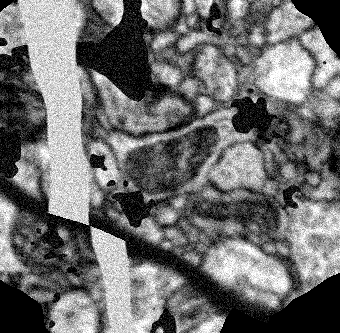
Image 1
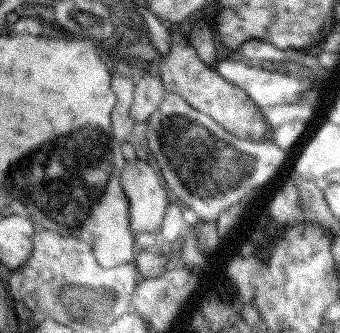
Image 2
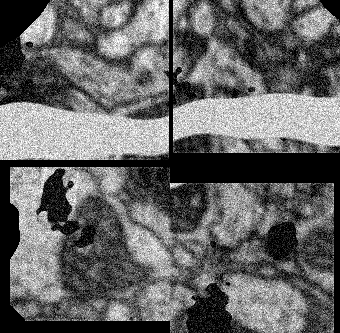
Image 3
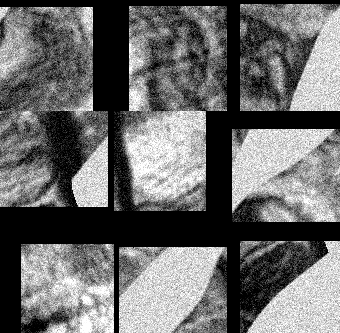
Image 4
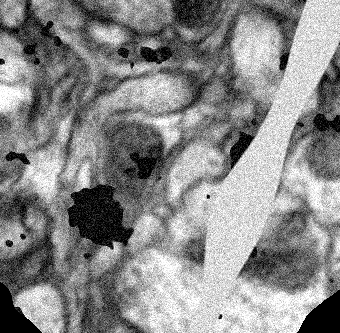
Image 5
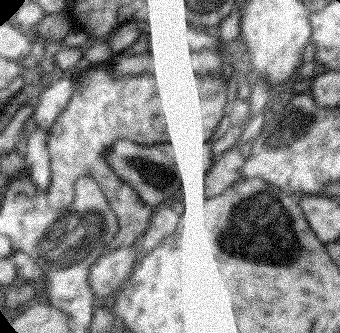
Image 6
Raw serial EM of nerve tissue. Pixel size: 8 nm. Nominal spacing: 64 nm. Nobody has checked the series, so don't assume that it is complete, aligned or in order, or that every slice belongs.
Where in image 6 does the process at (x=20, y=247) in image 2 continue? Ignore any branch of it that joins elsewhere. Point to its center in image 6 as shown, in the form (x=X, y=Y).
(x=326, y=216)

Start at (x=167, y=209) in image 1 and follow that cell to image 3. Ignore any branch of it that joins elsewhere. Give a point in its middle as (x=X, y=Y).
(x=185, y=260)

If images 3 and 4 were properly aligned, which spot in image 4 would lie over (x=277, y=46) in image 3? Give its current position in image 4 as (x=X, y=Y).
(x=144, y=10)

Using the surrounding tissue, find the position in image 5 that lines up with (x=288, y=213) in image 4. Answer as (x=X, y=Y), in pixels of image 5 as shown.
(x=43, y=217)

